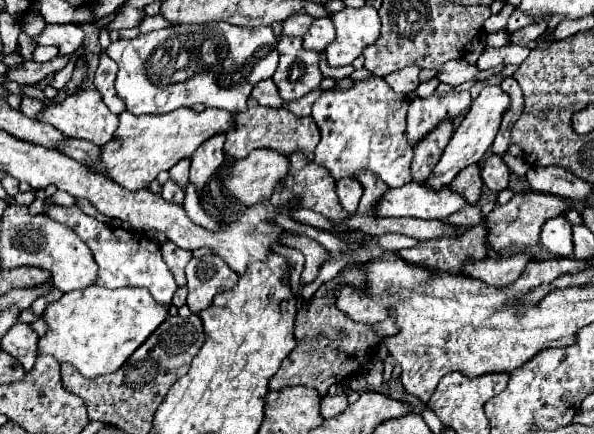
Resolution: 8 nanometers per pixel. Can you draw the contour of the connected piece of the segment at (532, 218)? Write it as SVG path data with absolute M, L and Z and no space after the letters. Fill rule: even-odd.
M525 192L525 194L515 194L507 204L499 204L491 210L491 214L485 218L485 244L489 250L495 252L517 252L517 250L527 250L529 246L535 246L539 242L541 226L545 220L563 214L567 210L563 198L553 198L553 194L541 194L541 192Z

